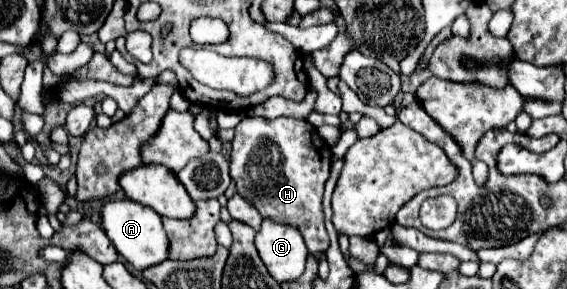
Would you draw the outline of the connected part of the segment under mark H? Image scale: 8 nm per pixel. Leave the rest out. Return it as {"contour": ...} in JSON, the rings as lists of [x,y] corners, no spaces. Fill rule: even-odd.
{"contour":[[[246,117],[236,125],[230,155],[230,177],[236,181],[238,193],[250,201],[262,217],[296,225],[312,255],[324,253],[328,249],[328,233],[324,229],[322,193],[330,175],[332,153],[316,133],[316,127],[290,117],[278,117],[274,121]]]}

